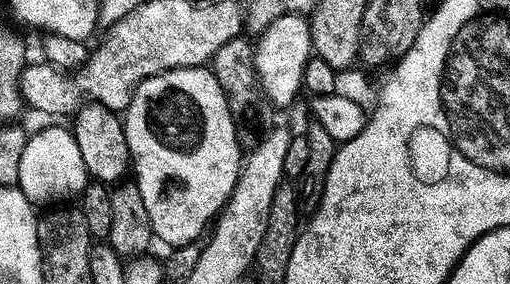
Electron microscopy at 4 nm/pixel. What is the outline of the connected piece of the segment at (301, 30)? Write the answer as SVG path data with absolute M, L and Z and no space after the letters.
M306 16L282 17L264 31L257 41L255 66L268 101L276 110L287 109L303 93L303 76L313 56L311 21Z

